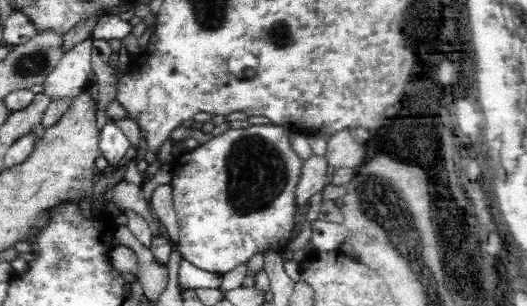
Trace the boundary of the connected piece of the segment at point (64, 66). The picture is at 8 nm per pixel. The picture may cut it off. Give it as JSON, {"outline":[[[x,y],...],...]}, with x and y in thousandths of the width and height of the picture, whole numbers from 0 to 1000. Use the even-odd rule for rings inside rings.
{"outline":[[[171,121],[127,167],[102,232],[87,252],[80,281],[97,330],[139,314],[167,284],[171,275],[167,252],[176,235],[173,225],[176,134]]]}

